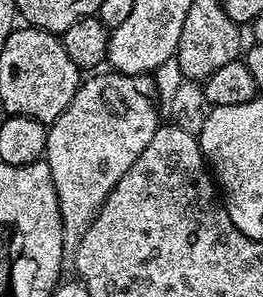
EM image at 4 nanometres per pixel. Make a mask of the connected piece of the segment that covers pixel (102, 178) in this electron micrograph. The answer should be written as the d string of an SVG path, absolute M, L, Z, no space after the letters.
M107 72L85 76L74 99L70 99L70 107L66 107L66 111L47 126L44 157L58 195L62 243L68 255L75 254L82 235L118 179L122 179L122 175L130 171L134 159L146 151L150 139L154 139L162 124L162 118L156 114L158 98L156 83L151 76Z

